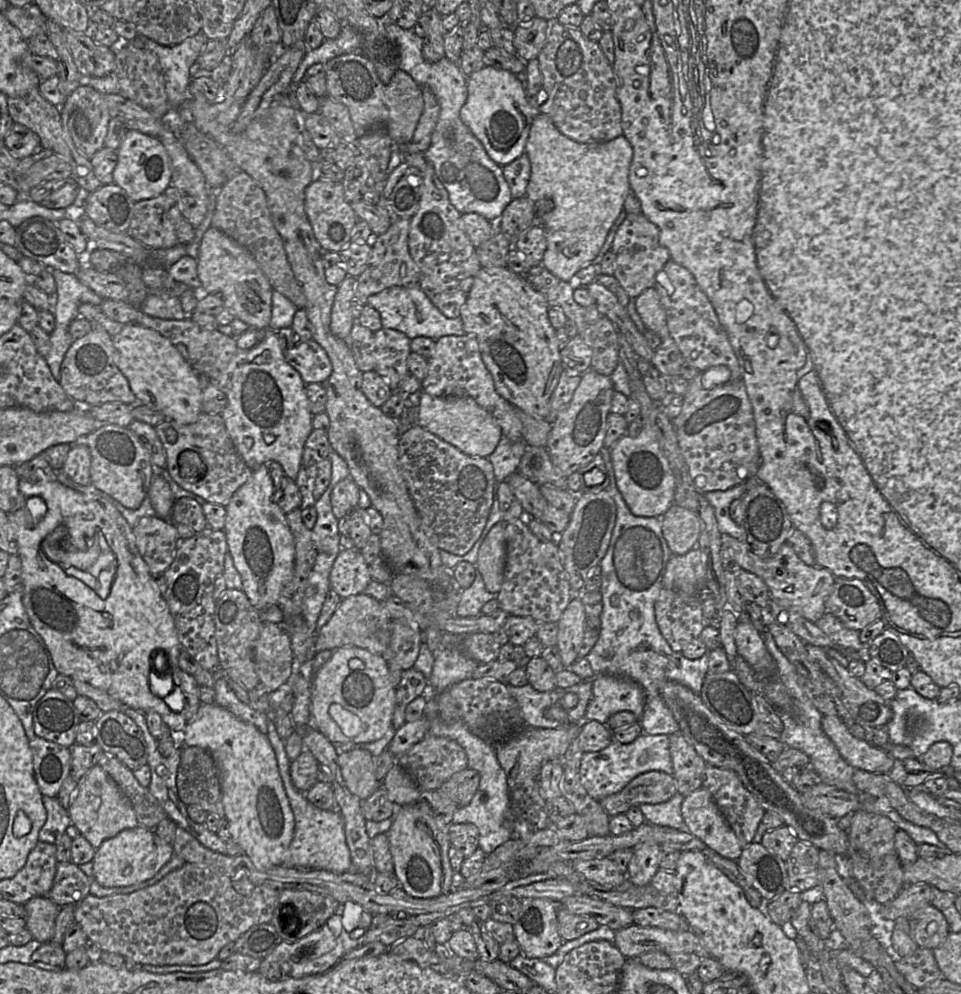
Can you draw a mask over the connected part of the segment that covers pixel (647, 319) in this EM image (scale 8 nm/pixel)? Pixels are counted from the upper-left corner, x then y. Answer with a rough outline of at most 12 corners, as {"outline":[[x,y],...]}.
{"outline":[[654,286],[635,298],[648,330],[670,337],[666,313]]}

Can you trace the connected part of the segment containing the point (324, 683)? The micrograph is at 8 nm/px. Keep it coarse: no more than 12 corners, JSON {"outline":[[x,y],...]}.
{"outline":[[337,648],[312,678],[310,726],[381,739],[396,689],[383,656]]}

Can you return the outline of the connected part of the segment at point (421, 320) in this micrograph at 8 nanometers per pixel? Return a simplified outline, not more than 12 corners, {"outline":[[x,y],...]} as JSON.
{"outline":[[419,284],[392,286],[367,304],[382,328],[411,340],[465,334]]}

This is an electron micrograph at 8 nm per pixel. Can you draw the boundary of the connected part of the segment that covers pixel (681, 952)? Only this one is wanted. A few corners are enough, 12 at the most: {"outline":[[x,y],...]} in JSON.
{"outline":[[631,924],[615,932],[626,959],[649,951],[669,956],[684,977],[710,957],[691,929]]}

